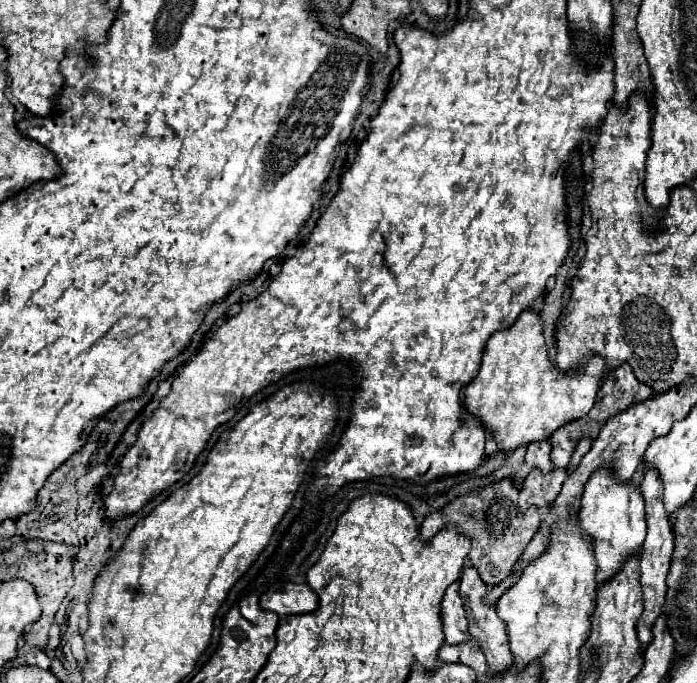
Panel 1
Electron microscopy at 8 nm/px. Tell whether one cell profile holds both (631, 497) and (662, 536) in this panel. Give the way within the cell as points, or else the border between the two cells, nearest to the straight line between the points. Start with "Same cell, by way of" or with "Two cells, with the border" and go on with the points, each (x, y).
Two cells, with the border (639, 487), (639, 489), (642, 491), (642, 496), (644, 499), (647, 524), (647, 534), (639, 555)

